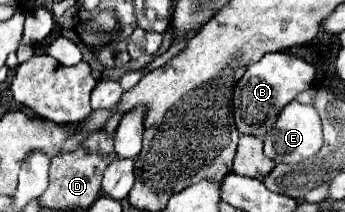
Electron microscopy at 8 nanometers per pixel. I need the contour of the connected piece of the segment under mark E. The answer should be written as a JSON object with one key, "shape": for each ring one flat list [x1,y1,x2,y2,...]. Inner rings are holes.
{"shape":[[290,101,274,121,272,129,264,137,264,155,274,163,300,163,306,157,312,157,322,147,322,125,316,109,312,105,302,105]]}

